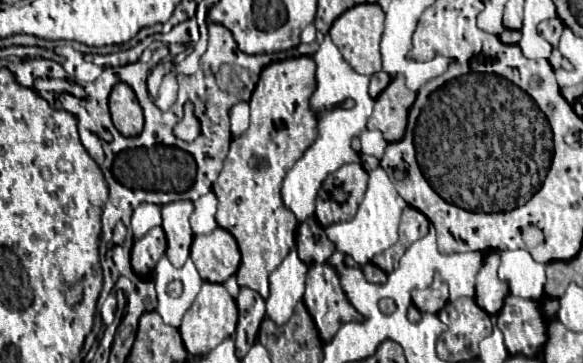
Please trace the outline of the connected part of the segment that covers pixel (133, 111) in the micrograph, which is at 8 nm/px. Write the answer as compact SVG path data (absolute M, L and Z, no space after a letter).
M117 83L109 95L109 109L115 127L125 135L137 135L143 129L143 111L127 83Z

